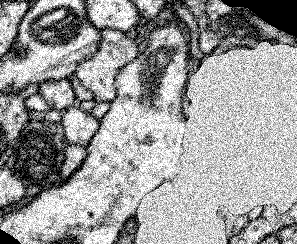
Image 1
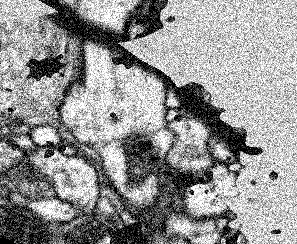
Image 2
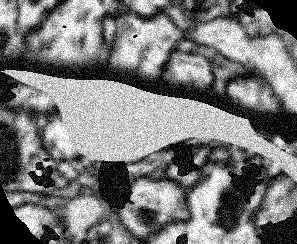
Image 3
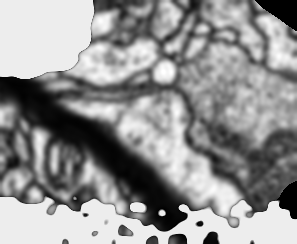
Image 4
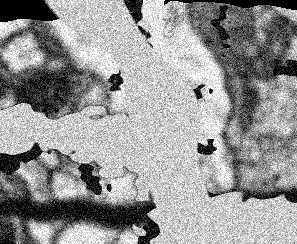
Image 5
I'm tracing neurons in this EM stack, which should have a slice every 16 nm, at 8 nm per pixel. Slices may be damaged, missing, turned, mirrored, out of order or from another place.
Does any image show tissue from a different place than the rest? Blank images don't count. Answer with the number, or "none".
3

